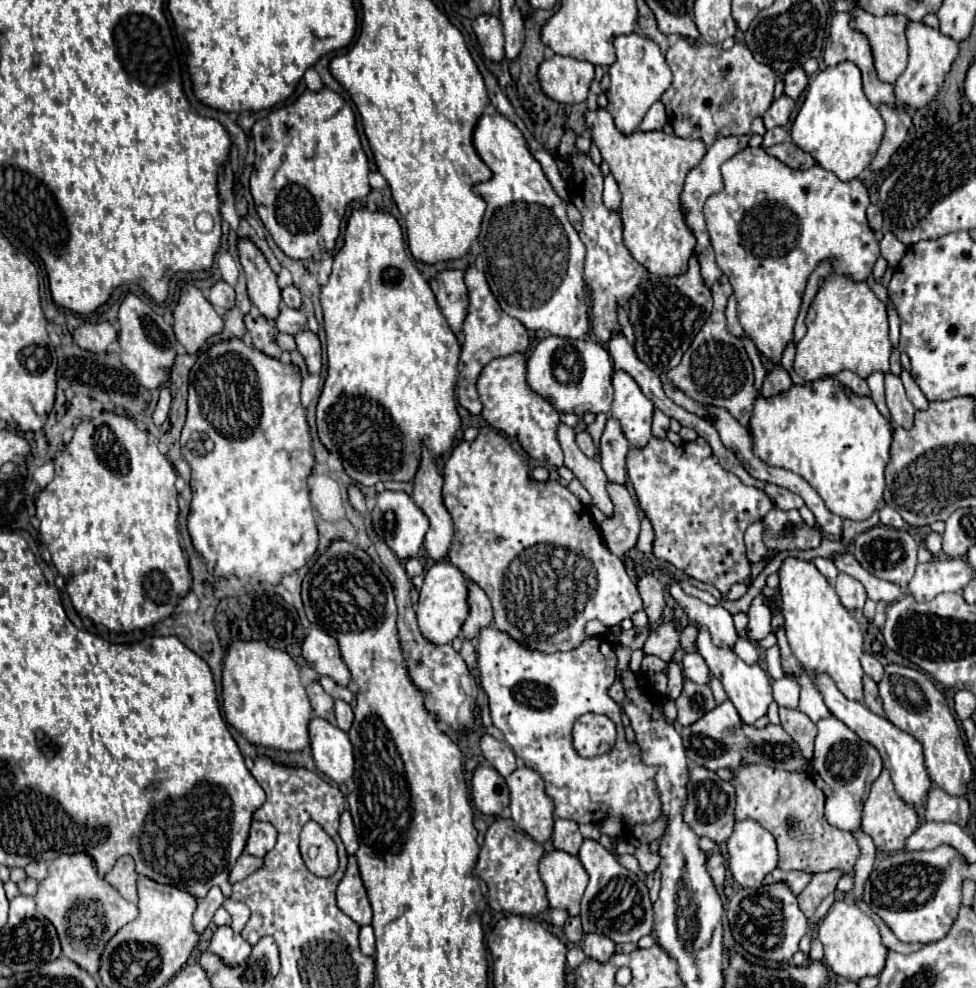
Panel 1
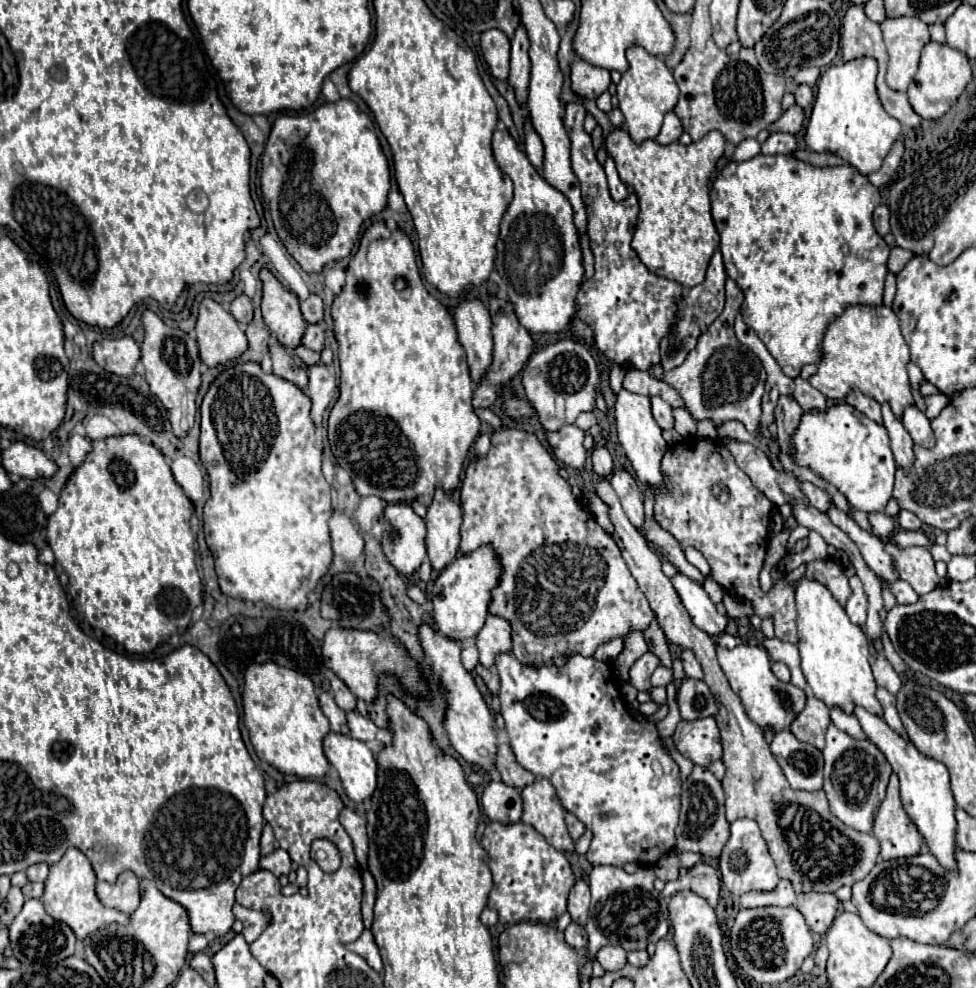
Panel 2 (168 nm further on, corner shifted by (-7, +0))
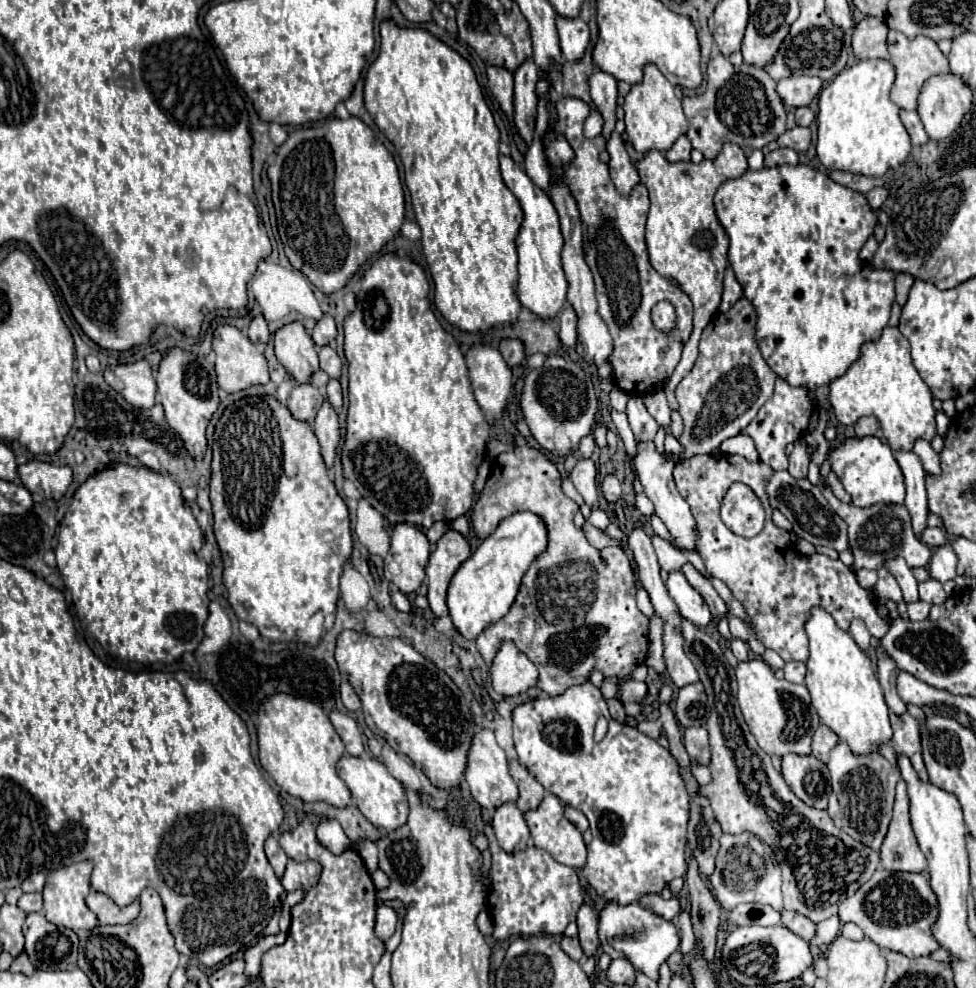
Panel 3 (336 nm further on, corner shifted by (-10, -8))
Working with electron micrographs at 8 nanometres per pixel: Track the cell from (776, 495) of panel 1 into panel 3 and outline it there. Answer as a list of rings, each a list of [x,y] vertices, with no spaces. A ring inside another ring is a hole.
[[[823,488],[823,496],[831,504],[831,508],[847,522],[849,526],[849,548],[853,552],[855,564],[853,570],[869,568],[879,570],[883,566],[883,560],[891,556],[903,556],[911,568],[915,566],[927,566],[931,558],[931,548],[921,542],[913,528],[911,528],[911,514],[903,504],[875,504],[869,508],[859,508],[855,504],[843,504],[835,498],[831,488]]]

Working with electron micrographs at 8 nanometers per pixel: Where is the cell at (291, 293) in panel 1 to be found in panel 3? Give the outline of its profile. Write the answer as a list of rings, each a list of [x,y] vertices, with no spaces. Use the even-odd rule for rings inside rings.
[[[325,314],[323,320],[319,320],[317,326],[313,328],[311,336],[313,336],[313,342],[315,342],[319,348],[331,344],[331,342],[335,340],[335,336],[337,336],[337,328],[335,328],[335,320],[333,320],[333,316]]]

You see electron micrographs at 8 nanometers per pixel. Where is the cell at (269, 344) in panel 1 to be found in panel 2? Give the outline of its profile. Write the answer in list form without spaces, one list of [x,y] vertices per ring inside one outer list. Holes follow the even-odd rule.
[[[270,344],[268,350],[270,350],[270,358],[272,358],[272,368],[274,368],[274,372],[276,372],[278,376],[294,382],[296,386],[304,388],[306,382],[308,382],[308,374],[306,374],[306,370],[302,370],[302,368],[294,362],[292,354],[288,354],[290,350],[284,348],[282,344]]]

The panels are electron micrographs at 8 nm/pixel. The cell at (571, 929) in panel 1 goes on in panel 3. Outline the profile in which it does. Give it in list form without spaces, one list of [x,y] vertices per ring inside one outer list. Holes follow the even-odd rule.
[[[563,936],[563,940],[561,940],[561,948],[563,948],[563,952],[565,952],[567,956],[571,956],[573,960],[581,960],[581,956],[583,956],[583,950],[581,950],[577,938]]]

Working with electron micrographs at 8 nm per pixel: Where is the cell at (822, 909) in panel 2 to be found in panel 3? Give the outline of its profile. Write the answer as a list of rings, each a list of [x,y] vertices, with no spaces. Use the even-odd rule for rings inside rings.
[[[787,910],[781,912],[781,926],[785,926],[791,932],[795,932],[803,940],[813,938],[813,934],[817,930],[817,924],[813,924],[811,920],[807,920],[805,916],[801,916],[797,912],[787,912]]]

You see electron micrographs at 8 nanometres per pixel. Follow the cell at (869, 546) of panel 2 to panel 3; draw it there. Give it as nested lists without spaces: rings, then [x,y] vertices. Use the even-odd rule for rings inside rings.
[[[901,556],[885,560],[885,568],[889,568],[891,574],[897,578],[897,582],[899,582],[899,586],[901,586],[901,590],[903,590],[905,602],[915,602],[915,600],[919,600],[917,580],[915,580],[911,568],[907,566],[907,562],[905,562]]]

